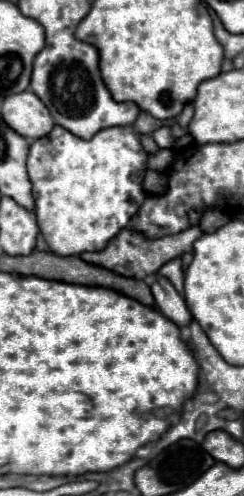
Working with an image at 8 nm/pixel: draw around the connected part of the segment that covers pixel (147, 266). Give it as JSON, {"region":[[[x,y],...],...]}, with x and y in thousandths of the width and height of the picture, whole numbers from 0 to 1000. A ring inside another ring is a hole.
{"region":[[[787,456],[738,472],[713,472],[713,476],[672,476],[672,480],[648,480],[648,484],[607,484],[590,480],[574,468],[541,464],[541,460],[508,460],[492,472],[475,472],[426,504],[410,508],[344,508],[328,512],[336,524],[352,524],[361,532],[393,532],[393,536],[418,536],[434,544],[459,544],[492,556],[533,556],[533,560],[590,560],[598,552],[631,552],[648,548],[680,528],[713,524],[713,520],[738,520],[754,508],[787,508],[787,492],[803,480],[820,480],[836,468],[820,456]]]}

